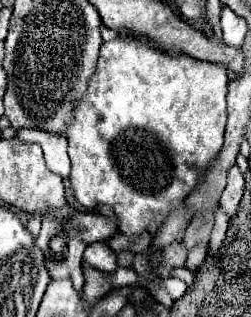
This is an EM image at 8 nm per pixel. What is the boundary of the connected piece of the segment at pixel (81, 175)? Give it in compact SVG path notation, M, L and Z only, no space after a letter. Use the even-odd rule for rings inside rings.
M128 34L118 36L112 42L104 42L100 48L100 58L98 58L98 68L90 76L88 90L82 96L80 104L74 110L74 122L70 124L70 130L66 134L68 138L68 156L72 160L72 172L70 172L70 182L76 200L86 206L86 208L96 208L98 204L108 204L112 206L116 218L118 218L118 230L126 234L128 238L134 234L140 234L148 230L154 222L164 222L172 210L178 208L178 204L198 186L202 174L212 166L216 154L220 152L224 144L224 128L226 128L226 92L228 92L228 74L222 64L214 62L202 62L194 60L186 54L166 54L156 50L148 40L144 38L132 38Z

